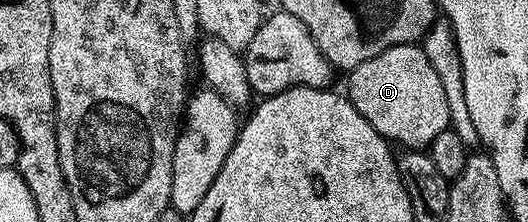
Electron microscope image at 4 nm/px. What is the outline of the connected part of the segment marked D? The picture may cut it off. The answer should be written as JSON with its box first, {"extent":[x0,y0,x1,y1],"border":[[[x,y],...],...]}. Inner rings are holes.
{"extent":[348,44,450,150],"border":[[[420,44],[391,47],[375,59],[359,63],[348,77],[350,103],[386,141],[398,141],[406,150],[424,150],[439,131],[450,128],[443,83],[439,83],[439,75],[435,75],[435,67],[431,67],[431,59]]]}

